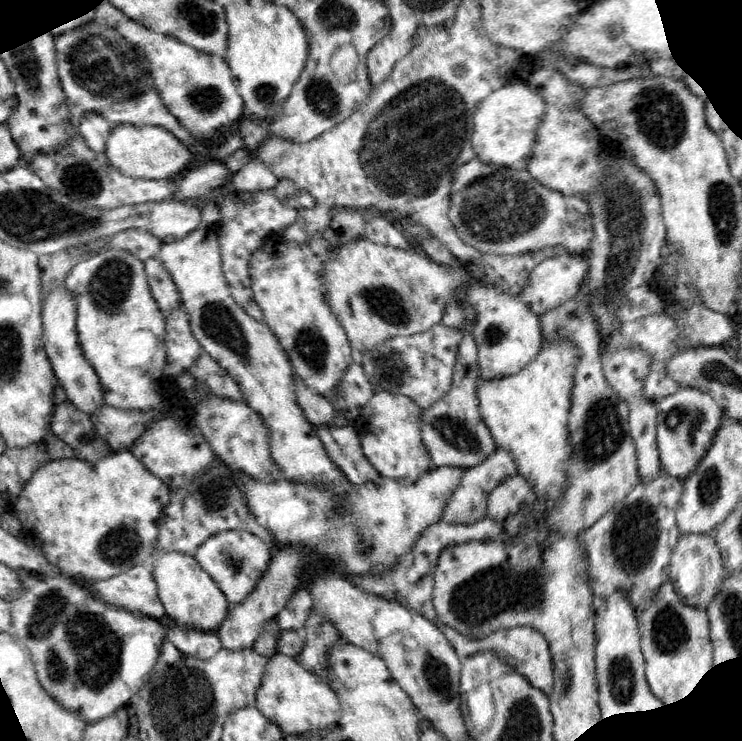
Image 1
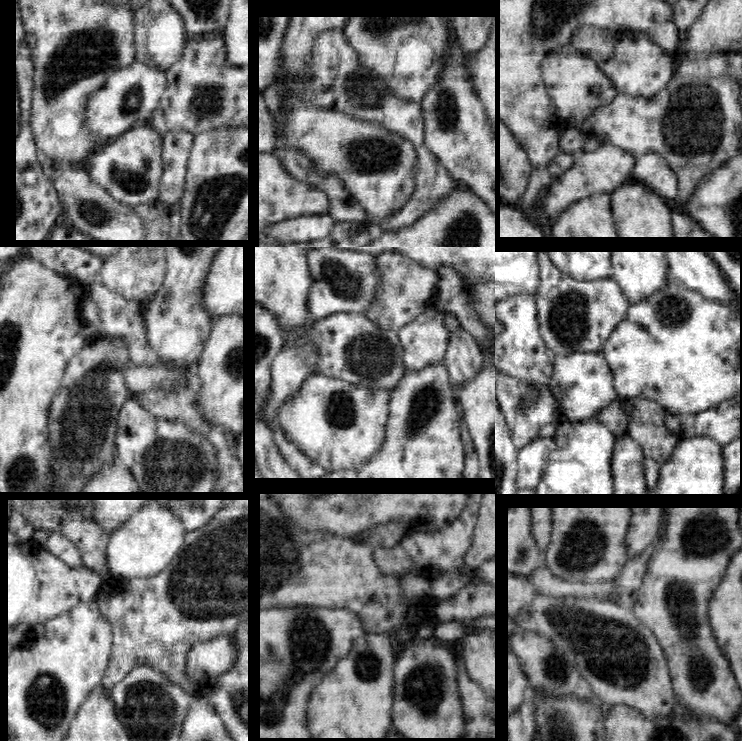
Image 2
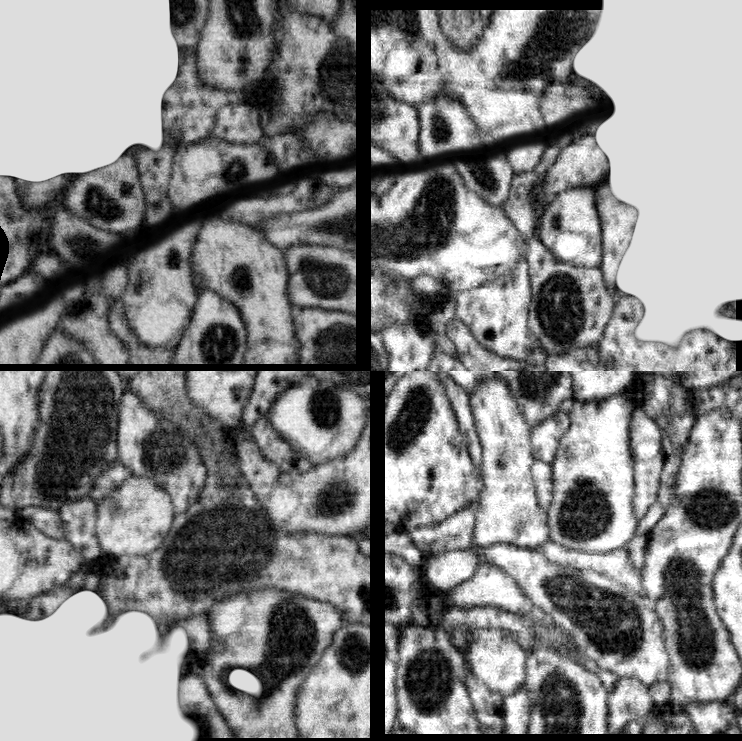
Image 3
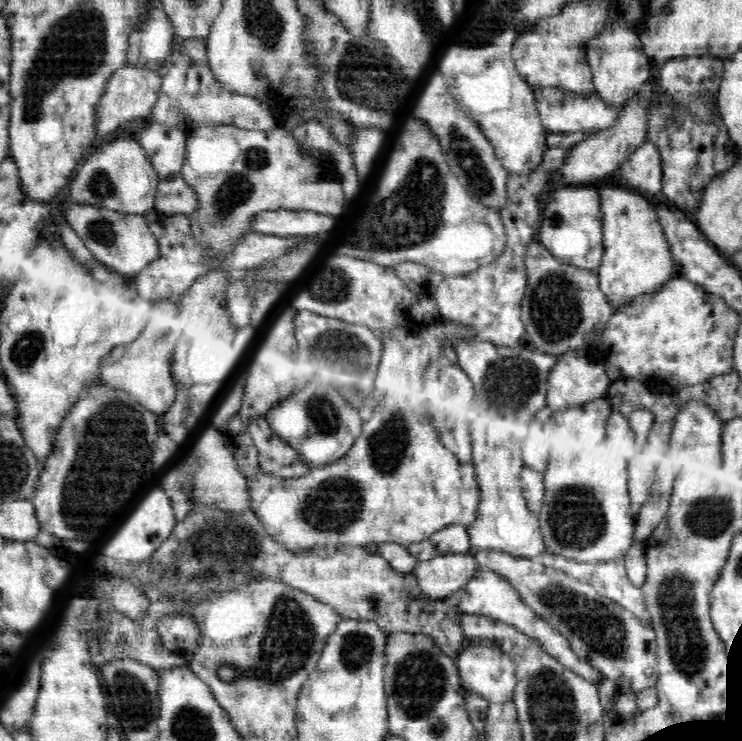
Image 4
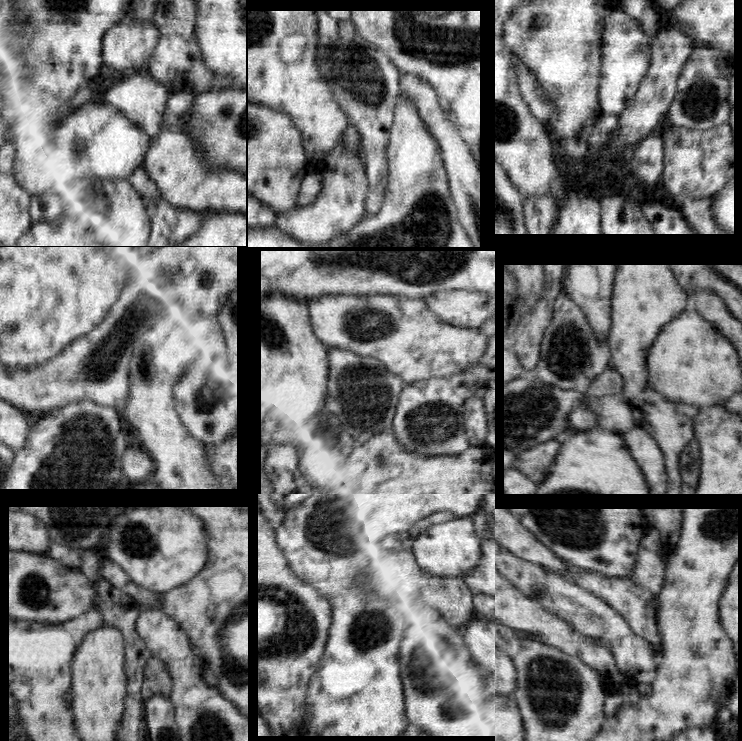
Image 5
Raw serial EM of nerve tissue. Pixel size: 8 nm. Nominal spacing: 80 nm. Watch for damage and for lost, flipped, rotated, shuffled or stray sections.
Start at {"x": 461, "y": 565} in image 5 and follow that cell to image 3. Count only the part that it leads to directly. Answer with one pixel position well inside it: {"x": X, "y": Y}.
{"x": 448, "y": 570}

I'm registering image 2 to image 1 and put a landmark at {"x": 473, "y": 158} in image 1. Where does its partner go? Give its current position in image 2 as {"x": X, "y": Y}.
{"x": 185, "y": 532}

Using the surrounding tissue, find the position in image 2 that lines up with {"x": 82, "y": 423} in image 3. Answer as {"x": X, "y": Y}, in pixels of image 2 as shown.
{"x": 85, "y": 437}

